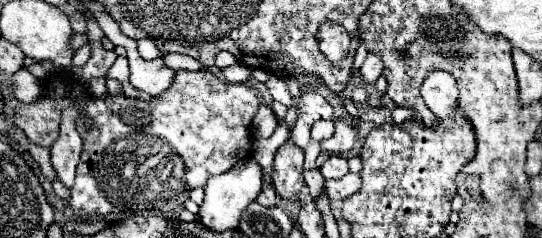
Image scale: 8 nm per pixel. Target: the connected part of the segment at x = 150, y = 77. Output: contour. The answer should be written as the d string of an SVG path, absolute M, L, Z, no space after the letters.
M130 38L124 48L130 62L130 84L152 96L160 96L162 92L166 92L168 84L172 82L174 70L168 68L162 60L144 60L136 50L136 42L132 42Z

